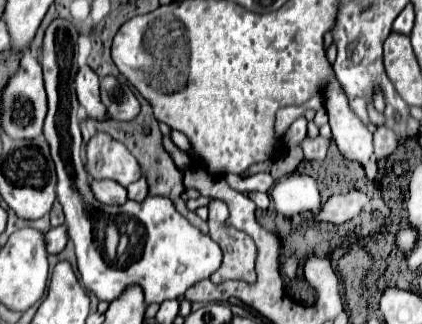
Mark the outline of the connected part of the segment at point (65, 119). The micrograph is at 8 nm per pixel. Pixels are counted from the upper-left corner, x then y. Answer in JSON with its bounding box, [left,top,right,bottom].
[44,19,222,303]

